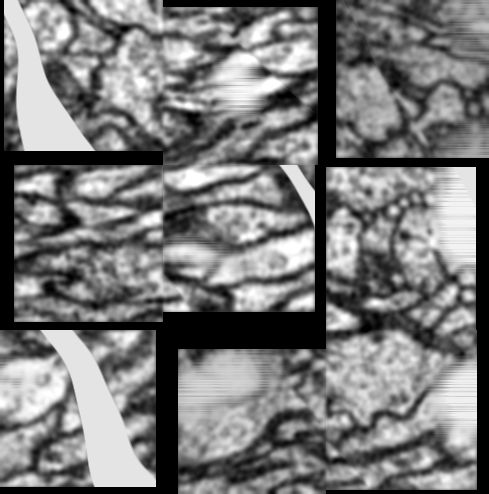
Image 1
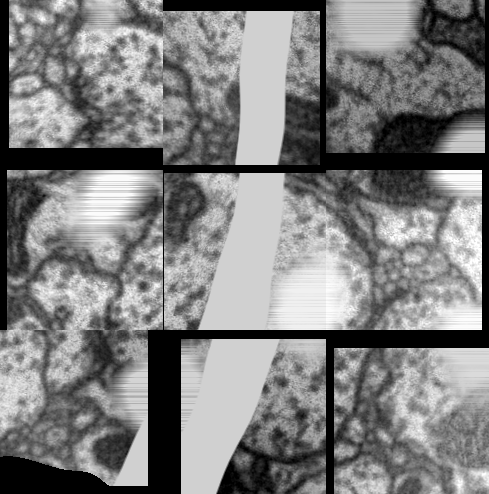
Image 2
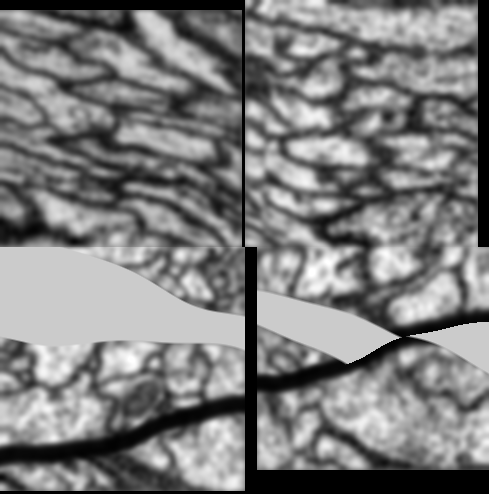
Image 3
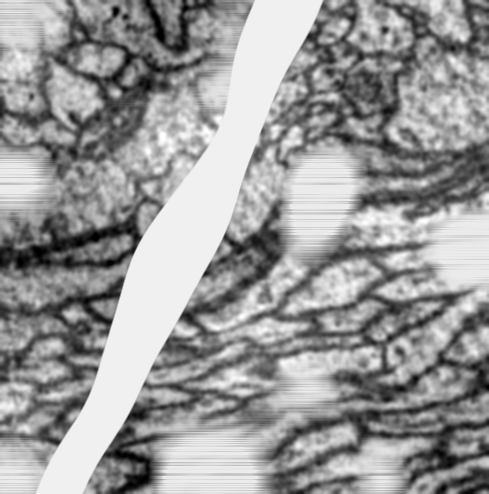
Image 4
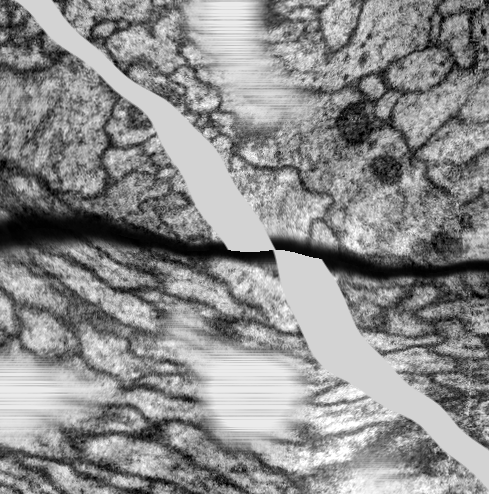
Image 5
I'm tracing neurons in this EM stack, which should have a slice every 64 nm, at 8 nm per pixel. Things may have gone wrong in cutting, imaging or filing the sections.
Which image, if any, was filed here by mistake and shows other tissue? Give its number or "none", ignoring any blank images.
2

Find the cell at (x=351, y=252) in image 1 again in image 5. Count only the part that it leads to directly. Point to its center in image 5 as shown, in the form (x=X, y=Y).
(x=339, y=21)

